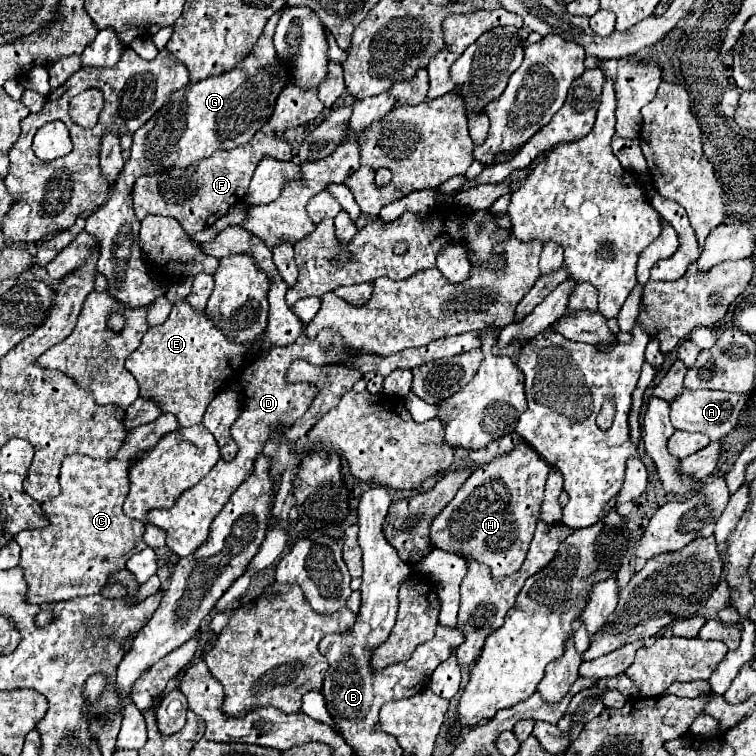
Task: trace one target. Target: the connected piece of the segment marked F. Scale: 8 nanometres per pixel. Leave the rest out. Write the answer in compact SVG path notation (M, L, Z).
M259 130L247 144L233 150L219 150L213 156L199 160L191 168L171 168L155 176L141 176L131 192L135 218L143 220L147 214L173 216L181 222L187 234L197 234L209 228L217 218L227 214L235 204L243 200L257 162L267 154L277 156L279 160L293 158L291 146L285 140L267 136Z

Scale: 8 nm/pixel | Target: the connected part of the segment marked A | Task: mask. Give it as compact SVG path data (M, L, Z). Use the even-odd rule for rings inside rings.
M685 388L683 394L679 394L679 398L675 398L671 402L671 424L675 430L701 432L701 434L707 434L711 440L721 440L735 428L743 406L745 406L745 398L741 394L715 392L715 390L687 390Z

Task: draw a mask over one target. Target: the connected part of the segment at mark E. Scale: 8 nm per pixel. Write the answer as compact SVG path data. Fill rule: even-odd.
M185 300L175 302L173 310L163 326L151 326L141 340L141 346L125 360L125 368L137 378L141 396L125 412L125 426L137 428L153 422L161 410L177 416L183 428L201 424L209 402L243 370L243 354L249 344L237 346L219 332L213 322L193 310ZM151 400L155 402L151 402Z

